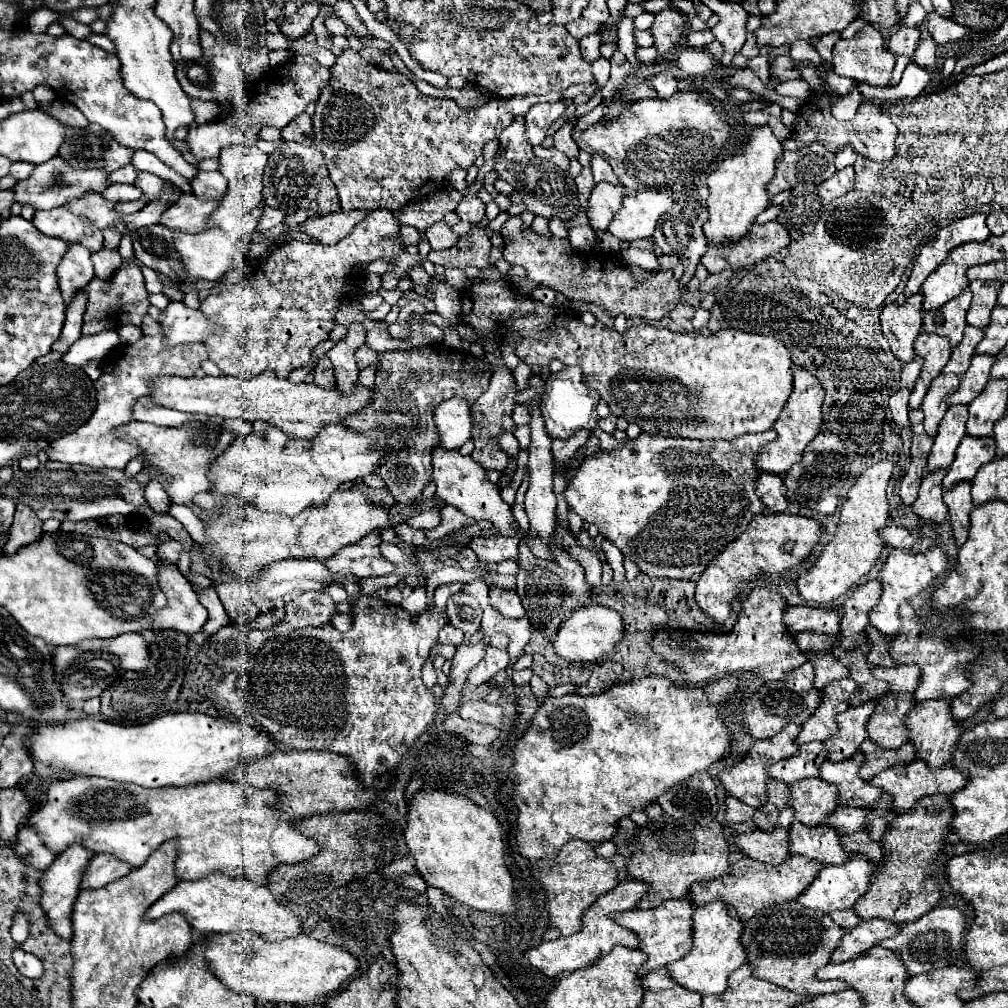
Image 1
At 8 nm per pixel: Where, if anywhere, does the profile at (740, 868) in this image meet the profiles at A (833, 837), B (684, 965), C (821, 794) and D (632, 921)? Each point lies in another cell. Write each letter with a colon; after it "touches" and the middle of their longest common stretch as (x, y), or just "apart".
A: touches (811, 858)
B: touches (727, 908)
C: apart
D: touches (693, 901)

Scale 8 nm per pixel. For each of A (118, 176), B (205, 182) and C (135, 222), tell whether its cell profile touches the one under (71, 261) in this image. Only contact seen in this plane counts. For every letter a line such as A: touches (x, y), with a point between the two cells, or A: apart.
A: apart
B: apart
C: apart

